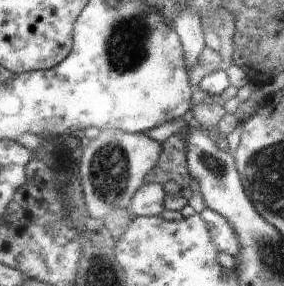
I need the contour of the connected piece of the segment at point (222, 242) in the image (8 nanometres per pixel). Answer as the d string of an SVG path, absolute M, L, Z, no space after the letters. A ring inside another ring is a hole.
M210 208L202 209L199 215L202 217L202 221L208 225L208 231L212 233L212 241L214 241L217 249L220 249L226 255L238 256L240 241L234 233L232 225L222 215L218 215L216 211L212 211Z

